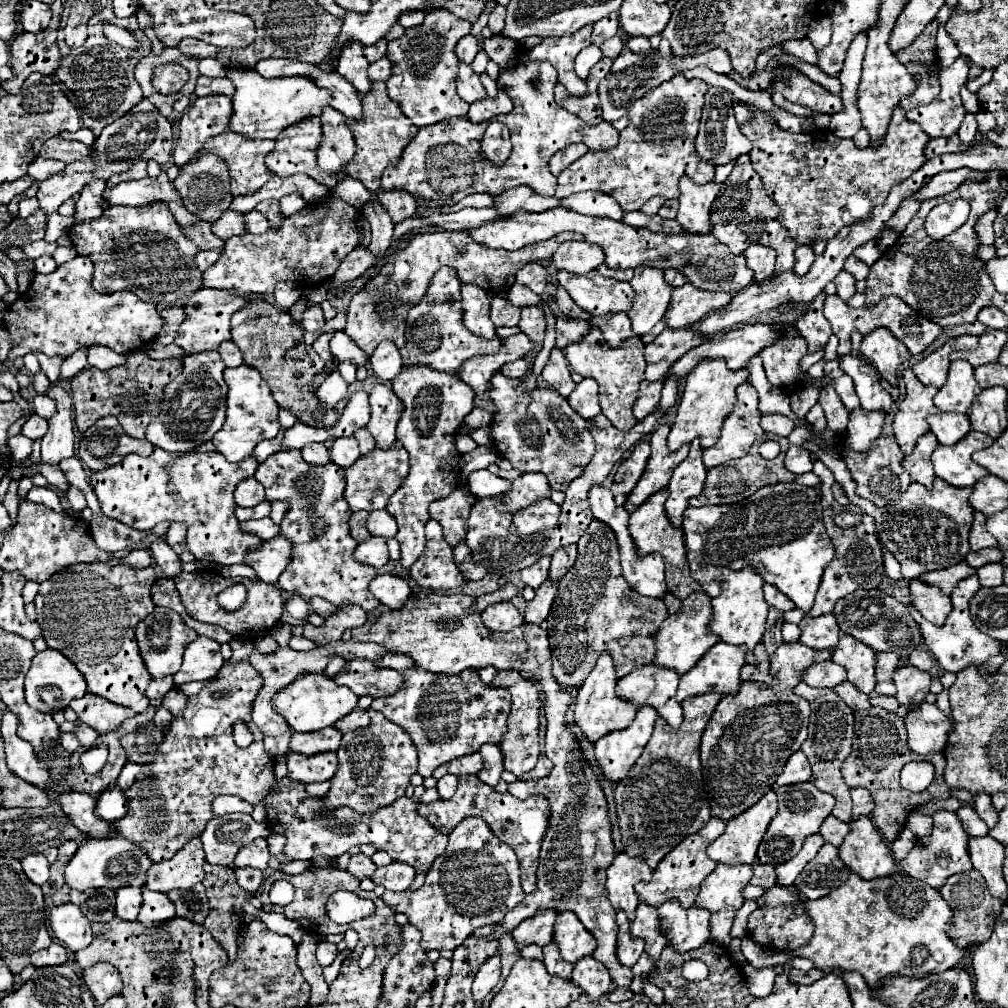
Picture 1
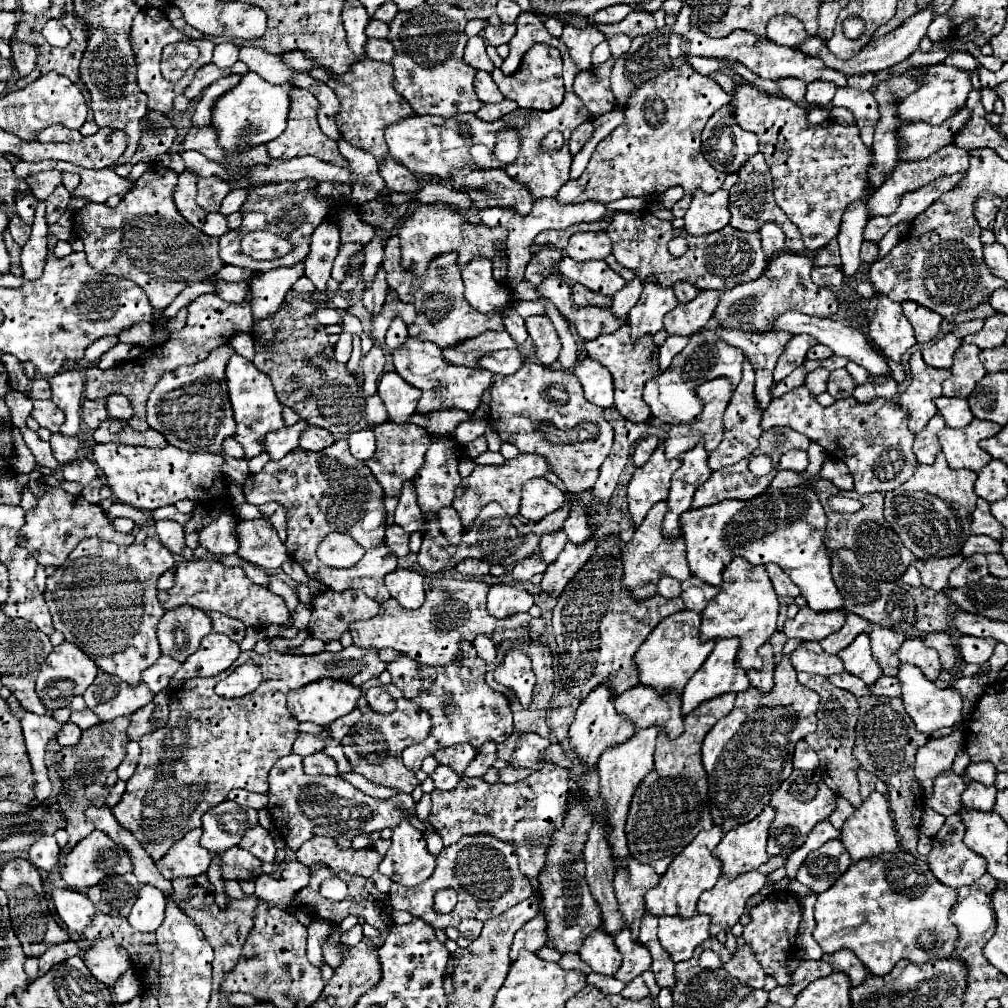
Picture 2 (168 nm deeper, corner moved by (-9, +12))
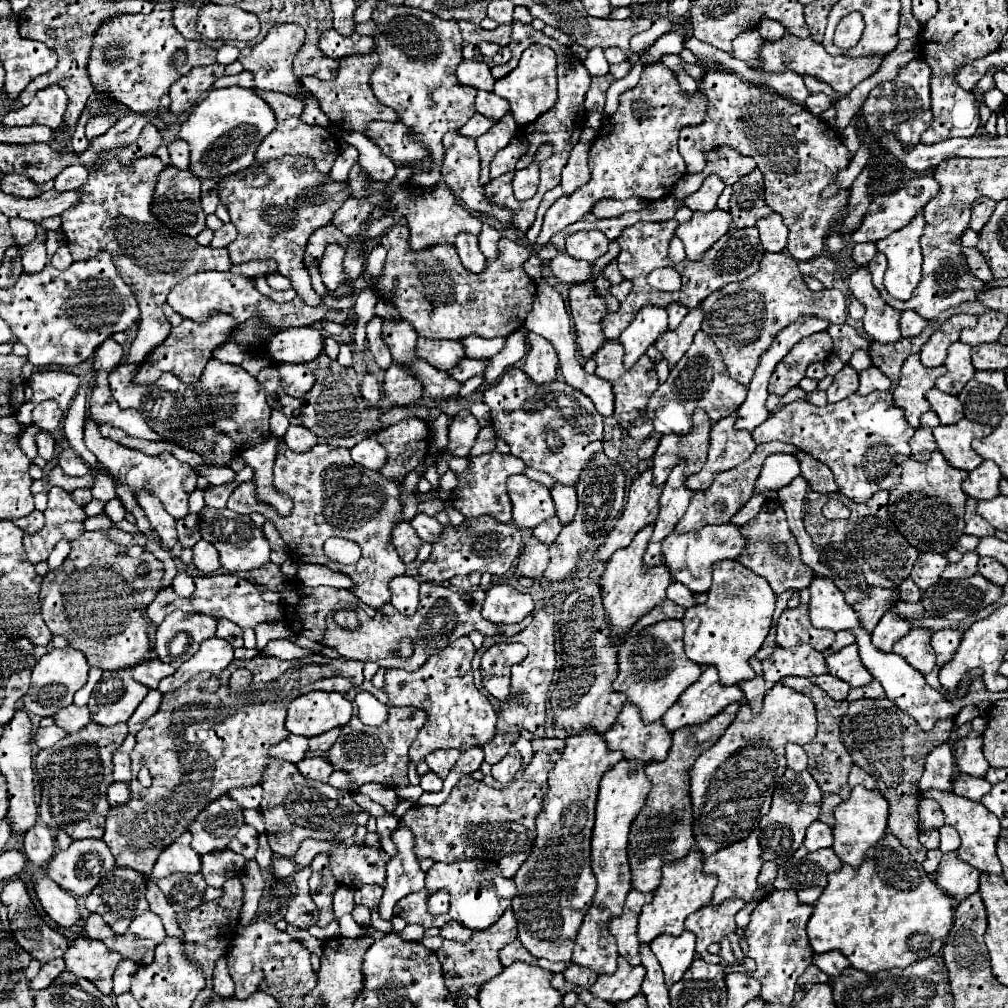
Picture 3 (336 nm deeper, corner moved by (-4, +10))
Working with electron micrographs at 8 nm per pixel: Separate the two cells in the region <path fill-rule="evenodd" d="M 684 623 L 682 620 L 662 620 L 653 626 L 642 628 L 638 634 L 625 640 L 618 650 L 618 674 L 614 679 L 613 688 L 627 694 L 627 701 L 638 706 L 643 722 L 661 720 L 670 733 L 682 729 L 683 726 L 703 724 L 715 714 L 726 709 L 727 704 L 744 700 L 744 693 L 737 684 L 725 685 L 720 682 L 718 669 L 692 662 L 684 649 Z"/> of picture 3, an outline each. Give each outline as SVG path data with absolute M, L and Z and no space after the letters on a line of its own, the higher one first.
M662 620L642 628L638 634L625 640L618 650L618 674L613 688L627 694L627 701L638 706L643 722L661 720L664 713L678 700L682 692L694 684L703 671L703 665L692 662L684 649L682 620Z
M711 665L705 666L700 678L682 692L682 695L679 696L674 705L664 713L661 722L663 722L670 733L673 733L675 730L682 729L683 726L703 724L703 722L713 718L715 714L719 714L719 712L726 709L727 704L743 700L744 693L737 684L730 686L722 684L718 675L718 669Z

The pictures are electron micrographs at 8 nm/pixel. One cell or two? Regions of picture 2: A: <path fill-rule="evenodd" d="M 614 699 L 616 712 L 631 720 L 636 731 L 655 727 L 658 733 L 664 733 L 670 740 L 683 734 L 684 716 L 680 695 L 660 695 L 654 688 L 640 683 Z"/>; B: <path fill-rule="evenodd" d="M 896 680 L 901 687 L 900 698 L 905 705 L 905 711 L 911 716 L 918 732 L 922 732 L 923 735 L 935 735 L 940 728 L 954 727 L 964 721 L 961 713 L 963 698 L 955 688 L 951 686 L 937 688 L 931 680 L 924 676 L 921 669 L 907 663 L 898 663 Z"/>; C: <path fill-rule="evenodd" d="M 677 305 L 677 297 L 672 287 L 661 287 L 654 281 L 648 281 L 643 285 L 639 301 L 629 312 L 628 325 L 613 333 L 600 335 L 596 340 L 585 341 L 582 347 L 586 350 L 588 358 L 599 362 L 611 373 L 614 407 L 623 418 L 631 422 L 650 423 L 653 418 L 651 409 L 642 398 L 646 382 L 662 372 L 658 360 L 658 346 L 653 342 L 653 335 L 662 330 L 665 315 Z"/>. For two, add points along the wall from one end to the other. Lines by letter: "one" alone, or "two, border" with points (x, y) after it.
A: one
B: one
C: two, border (628, 324), (632, 339), (636, 340), (640, 336), (647, 334), (652, 336)

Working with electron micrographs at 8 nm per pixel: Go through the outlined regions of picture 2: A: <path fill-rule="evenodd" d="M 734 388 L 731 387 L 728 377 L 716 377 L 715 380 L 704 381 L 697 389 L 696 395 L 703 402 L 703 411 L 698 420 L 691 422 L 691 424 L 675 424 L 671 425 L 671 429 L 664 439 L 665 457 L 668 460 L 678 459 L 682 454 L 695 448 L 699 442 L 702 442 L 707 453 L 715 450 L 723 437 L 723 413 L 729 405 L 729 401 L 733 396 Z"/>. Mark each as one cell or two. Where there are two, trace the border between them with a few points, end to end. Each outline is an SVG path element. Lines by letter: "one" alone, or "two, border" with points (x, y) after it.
A: one

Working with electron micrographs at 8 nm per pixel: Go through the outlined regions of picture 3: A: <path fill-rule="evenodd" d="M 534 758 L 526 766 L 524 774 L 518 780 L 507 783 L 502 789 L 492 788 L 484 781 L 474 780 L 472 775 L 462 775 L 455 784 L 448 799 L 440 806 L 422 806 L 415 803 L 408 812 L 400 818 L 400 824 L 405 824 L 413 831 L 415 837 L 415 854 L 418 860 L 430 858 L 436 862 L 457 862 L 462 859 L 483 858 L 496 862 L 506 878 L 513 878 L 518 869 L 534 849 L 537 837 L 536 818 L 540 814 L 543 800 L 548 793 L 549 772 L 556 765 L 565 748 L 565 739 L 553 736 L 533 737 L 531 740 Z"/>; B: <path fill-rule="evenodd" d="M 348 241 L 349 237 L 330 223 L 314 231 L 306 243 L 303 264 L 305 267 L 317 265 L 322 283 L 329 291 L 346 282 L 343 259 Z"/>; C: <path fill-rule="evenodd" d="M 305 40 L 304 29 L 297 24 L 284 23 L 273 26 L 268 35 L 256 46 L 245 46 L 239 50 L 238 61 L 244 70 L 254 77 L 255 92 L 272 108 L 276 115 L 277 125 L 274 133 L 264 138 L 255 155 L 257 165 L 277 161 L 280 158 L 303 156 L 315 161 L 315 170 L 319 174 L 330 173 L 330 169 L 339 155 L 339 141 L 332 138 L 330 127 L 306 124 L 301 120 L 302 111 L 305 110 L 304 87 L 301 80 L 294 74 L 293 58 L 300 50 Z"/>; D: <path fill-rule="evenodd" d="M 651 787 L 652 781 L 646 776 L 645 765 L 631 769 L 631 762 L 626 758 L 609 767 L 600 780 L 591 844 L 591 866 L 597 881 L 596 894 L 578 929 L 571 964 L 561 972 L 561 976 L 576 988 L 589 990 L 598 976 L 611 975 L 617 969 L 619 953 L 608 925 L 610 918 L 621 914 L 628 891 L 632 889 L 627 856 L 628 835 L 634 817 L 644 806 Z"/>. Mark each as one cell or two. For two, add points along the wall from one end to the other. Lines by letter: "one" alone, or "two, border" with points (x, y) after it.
A: one
B: two, border (344, 247), (339, 243), (330, 243), (324, 249), (317, 265)
C: two, border (255, 89), (296, 94), (301, 97)
D: two, border (571, 963), (583, 965), (597, 976)

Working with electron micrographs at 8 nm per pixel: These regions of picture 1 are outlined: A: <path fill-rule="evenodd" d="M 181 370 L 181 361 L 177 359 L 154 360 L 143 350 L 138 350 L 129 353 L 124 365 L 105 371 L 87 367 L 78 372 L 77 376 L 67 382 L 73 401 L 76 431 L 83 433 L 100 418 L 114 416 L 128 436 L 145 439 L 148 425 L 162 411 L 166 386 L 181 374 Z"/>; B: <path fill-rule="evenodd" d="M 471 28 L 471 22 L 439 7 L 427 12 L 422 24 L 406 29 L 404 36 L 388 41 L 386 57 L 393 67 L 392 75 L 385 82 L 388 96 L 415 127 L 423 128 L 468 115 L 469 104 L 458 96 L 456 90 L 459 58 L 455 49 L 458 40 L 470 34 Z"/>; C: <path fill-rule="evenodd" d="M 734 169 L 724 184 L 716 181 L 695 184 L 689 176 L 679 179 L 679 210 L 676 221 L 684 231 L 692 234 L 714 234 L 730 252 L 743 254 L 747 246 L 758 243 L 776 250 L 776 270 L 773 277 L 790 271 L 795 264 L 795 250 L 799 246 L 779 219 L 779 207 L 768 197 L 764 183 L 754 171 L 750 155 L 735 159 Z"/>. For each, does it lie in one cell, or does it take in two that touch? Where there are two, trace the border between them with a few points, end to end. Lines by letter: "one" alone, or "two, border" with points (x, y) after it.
A: one
B: one
C: two, border (722, 184), (709, 209), (710, 232)

